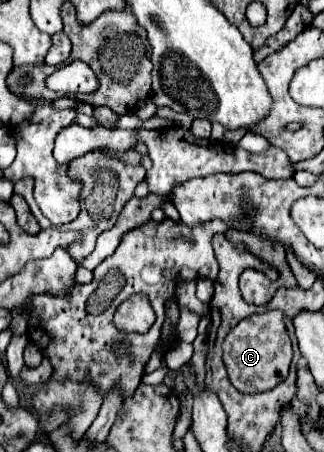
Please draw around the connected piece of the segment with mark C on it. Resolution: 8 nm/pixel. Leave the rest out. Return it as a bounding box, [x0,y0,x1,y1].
[224,309,292,393]

